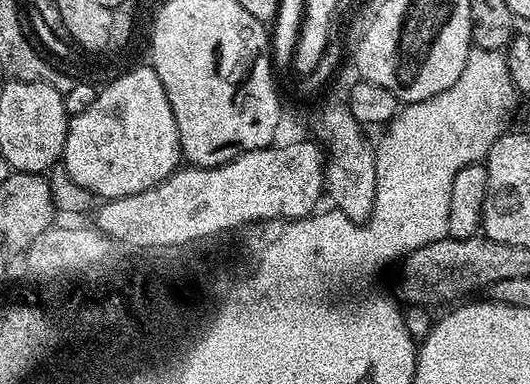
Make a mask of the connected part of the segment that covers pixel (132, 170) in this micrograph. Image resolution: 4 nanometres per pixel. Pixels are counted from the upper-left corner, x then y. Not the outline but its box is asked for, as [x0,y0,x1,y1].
[62,68,181,198]

